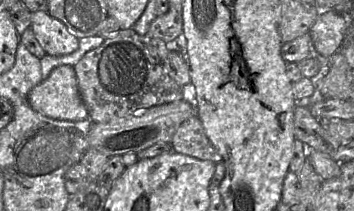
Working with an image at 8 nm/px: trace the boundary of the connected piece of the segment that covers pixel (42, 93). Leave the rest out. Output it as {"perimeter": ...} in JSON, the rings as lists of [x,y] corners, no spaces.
{"perimeter":[[[72,66],[55,68],[29,92],[28,102],[34,111],[51,119],[78,122],[89,118]]]}

